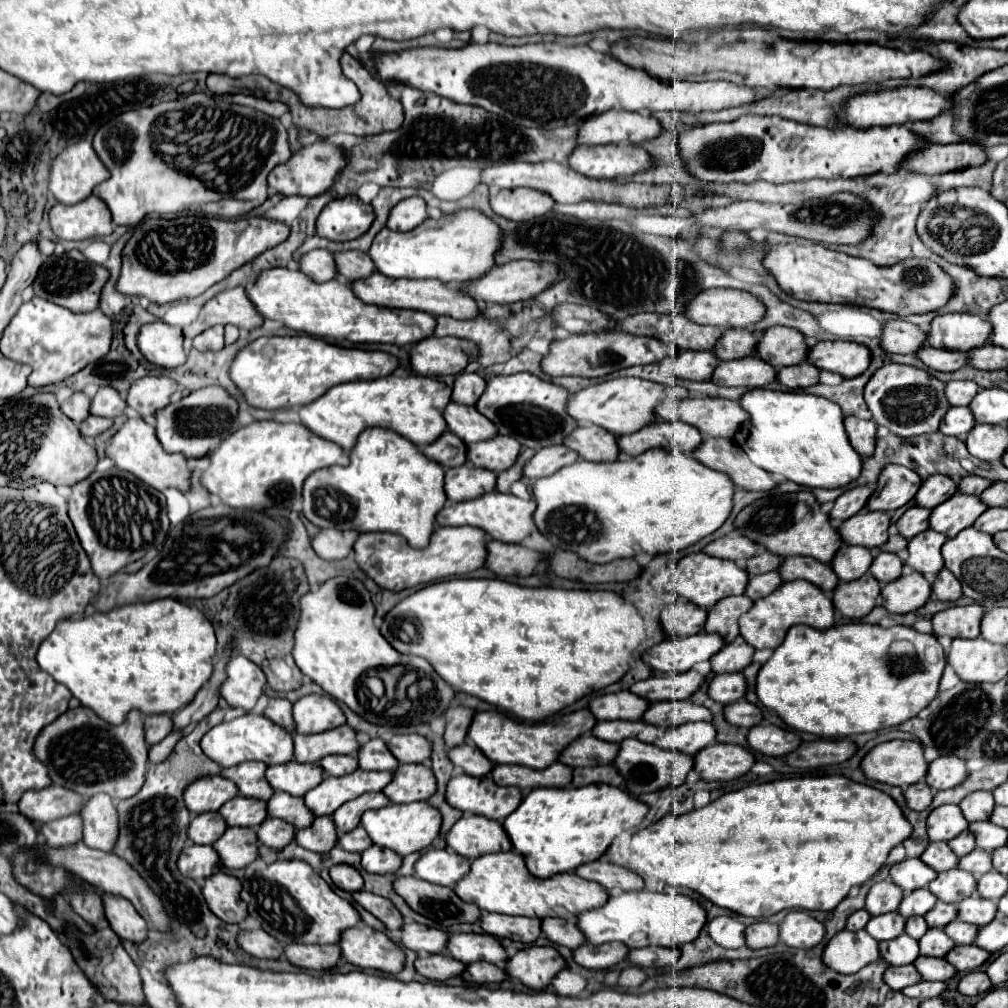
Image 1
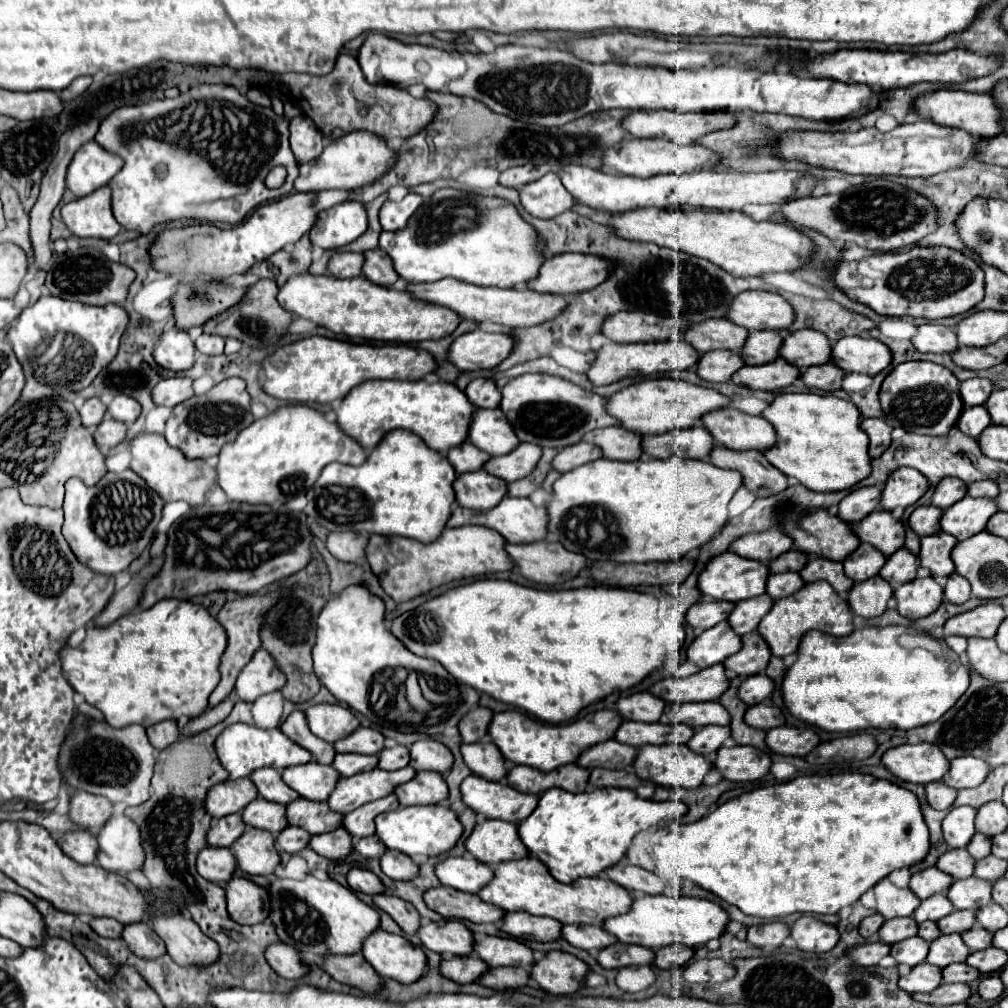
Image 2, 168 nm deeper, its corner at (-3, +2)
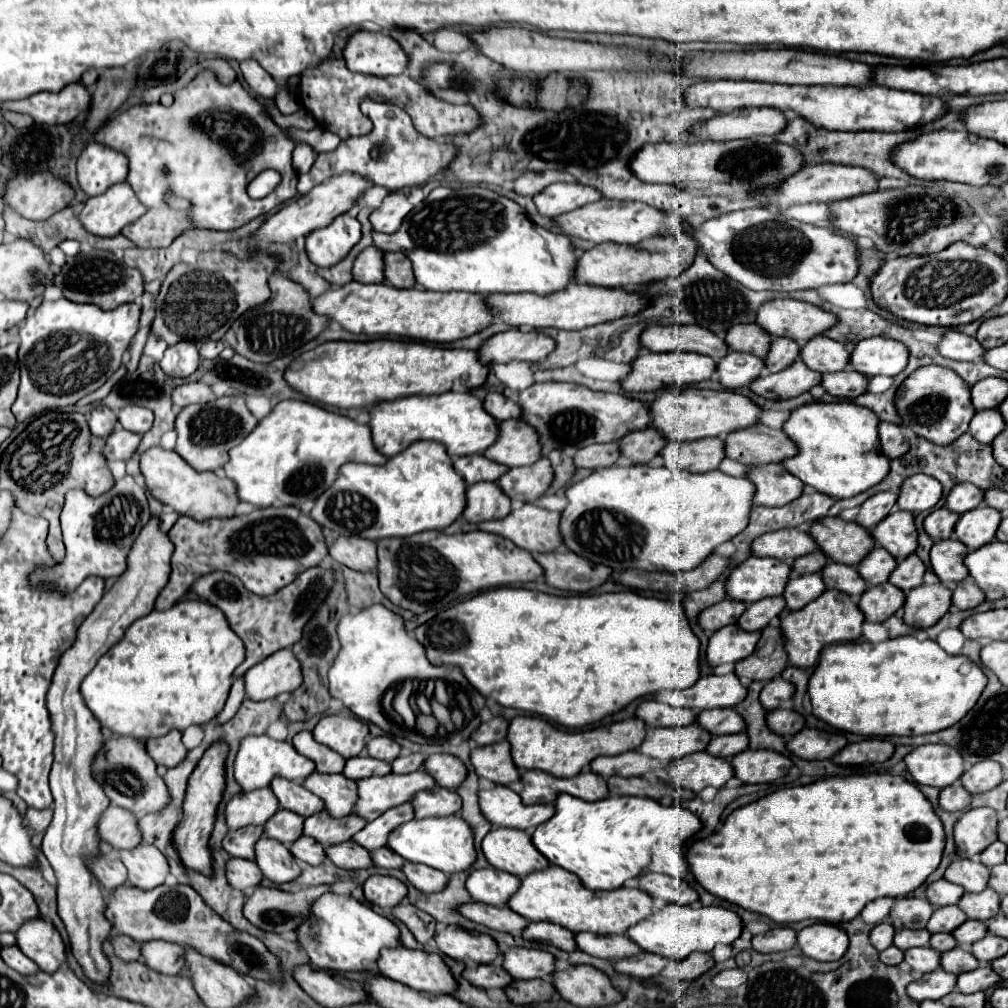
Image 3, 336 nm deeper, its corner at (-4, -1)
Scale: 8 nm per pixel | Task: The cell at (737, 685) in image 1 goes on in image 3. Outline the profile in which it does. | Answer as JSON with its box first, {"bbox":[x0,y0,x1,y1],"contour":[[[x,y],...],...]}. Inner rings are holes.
{"bbox":[760,677,794,711],"contour":[[[776,677],[768,681],[760,693],[760,703],[766,711],[778,709],[782,701],[790,699],[794,695],[794,685],[790,681],[784,681],[782,677]]]}

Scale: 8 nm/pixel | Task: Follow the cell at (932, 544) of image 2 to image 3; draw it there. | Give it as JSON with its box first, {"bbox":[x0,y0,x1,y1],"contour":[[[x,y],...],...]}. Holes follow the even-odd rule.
{"bbox":[930,539,968,583],"contour":[[[944,539],[934,543],[930,551],[930,561],[934,573],[942,583],[948,581],[964,581],[968,577],[968,569],[964,565],[964,557],[968,555],[968,547],[958,539]]]}

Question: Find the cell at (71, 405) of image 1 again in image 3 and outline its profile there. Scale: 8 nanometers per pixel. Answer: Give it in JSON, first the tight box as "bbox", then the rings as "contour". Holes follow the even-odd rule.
{"bbox":[88,405,118,437],"contour":[[[94,405],[94,409],[90,411],[88,425],[90,425],[92,435],[96,435],[96,437],[108,437],[114,431],[116,423],[118,423],[118,419],[116,419],[114,411],[110,411],[104,405]]]}

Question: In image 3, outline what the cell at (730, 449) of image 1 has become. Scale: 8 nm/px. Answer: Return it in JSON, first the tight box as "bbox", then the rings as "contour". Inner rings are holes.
{"bbox":[748,465,804,505],"contour":[[[782,465],[750,467],[748,479],[756,485],[754,505],[786,505],[798,499],[804,491],[804,483]]]}

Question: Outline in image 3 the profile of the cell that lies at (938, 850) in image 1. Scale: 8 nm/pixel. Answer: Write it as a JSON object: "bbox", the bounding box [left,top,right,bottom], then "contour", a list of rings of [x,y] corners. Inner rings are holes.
{"bbox":[944,859,990,893],"contour":[[[958,859],[954,861],[944,875],[950,883],[962,885],[964,891],[968,893],[980,893],[988,887],[988,879],[990,879],[990,867],[982,865],[980,861],[974,859]]]}

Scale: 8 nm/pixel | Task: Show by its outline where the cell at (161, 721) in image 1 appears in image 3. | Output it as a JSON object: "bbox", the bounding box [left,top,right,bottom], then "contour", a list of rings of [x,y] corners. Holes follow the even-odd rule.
{"bbox":[146,731,188,769],"contour":[[[170,731],[164,737],[148,739],[146,751],[154,759],[156,765],[162,765],[166,769],[172,769],[172,767],[180,765],[186,759],[186,753],[188,753],[188,749],[182,743],[180,731]]]}

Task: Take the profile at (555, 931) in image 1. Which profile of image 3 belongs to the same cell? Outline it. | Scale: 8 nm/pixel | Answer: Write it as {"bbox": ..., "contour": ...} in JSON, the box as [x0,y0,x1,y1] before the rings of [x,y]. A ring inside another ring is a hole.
{"bbox":[576,933,642,961],"contour":[[[578,933],[576,935],[578,949],[582,949],[588,955],[608,959],[608,961],[620,961],[626,957],[634,957],[642,953],[642,949],[632,943],[626,935],[594,935],[594,933]]]}

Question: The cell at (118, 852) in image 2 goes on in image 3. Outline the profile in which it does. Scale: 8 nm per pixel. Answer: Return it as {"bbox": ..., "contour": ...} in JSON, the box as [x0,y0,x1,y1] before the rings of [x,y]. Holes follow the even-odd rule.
{"bbox":[120,845,170,891],"contour":[[[140,845],[130,851],[120,851],[120,859],[128,869],[128,881],[142,891],[162,885],[170,873],[168,859],[152,845]]]}

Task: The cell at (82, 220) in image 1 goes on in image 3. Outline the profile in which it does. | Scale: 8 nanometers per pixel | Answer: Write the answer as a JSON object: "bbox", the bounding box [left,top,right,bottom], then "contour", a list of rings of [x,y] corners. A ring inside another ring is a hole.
{"bbox":[80,181,146,237],"contour":[[[122,181],[112,185],[106,193],[90,197],[80,213],[80,221],[94,235],[114,237],[124,225],[144,215],[144,211],[146,209],[134,195],[132,187]]]}

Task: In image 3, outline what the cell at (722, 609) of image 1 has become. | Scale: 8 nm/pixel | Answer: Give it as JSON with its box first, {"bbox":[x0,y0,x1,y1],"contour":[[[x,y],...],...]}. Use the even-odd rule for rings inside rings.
{"bbox":[738,597,786,631],"contour":[[[768,597],[768,599],[760,599],[752,605],[746,607],[744,615],[740,617],[738,625],[744,631],[758,631],[764,629],[774,617],[780,615],[780,611],[784,611],[786,603],[782,597]]]}

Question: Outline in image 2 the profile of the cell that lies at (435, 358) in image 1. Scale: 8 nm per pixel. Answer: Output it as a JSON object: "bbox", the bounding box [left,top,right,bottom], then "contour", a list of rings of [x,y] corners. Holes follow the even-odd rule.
{"bbox":[447,328,513,372],"contour":[[[481,328],[461,334],[453,340],[447,350],[447,362],[461,372],[473,370],[493,370],[503,362],[513,348],[513,338],[509,334],[493,334]]]}

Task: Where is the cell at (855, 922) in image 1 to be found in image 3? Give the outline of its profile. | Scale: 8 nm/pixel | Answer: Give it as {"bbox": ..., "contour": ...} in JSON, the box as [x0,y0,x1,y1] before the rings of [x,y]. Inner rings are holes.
{"bbox":[870,923,894,951],"contour":[[[880,923],[880,925],[876,925],[874,929],[872,929],[872,933],[870,933],[870,943],[878,949],[878,951],[884,951],[884,949],[888,949],[890,945],[892,945],[892,939],[894,939],[894,927],[890,925],[890,923]]]}

